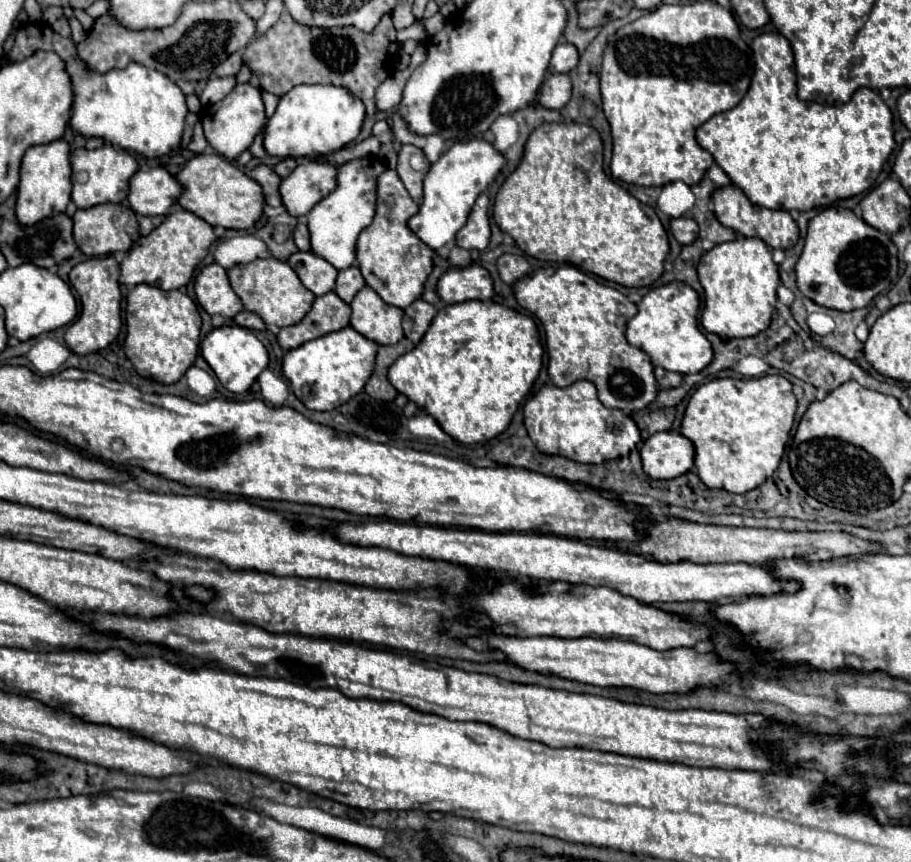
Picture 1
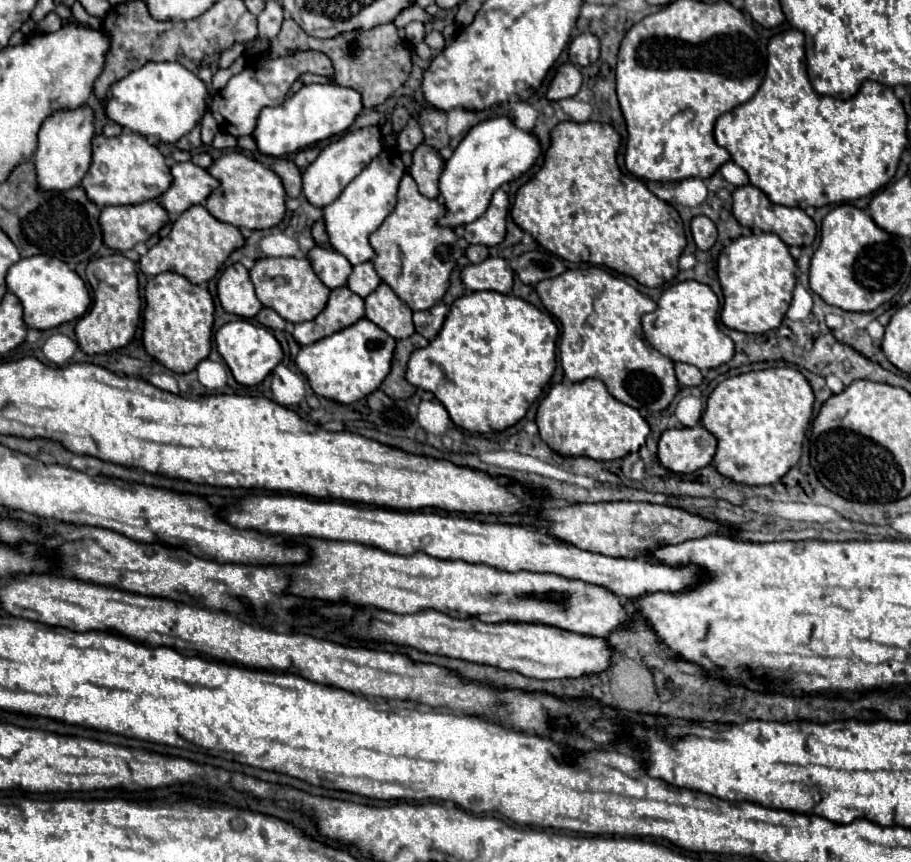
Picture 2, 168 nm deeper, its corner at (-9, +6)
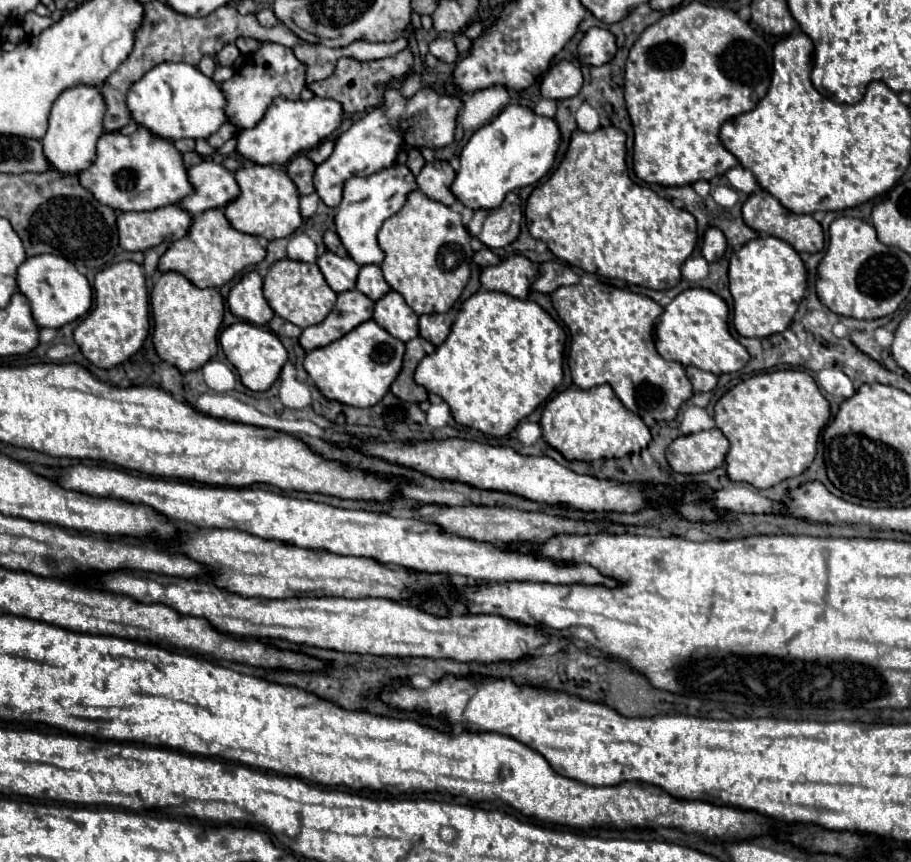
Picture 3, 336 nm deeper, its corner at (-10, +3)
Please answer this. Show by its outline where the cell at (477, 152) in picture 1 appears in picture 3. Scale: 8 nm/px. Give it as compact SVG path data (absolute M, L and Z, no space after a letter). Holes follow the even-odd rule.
M509 105L491 123L483 125L479 131L475 131L473 137L469 139L469 143L463 147L461 157L459 157L461 167L451 185L451 191L463 205L467 205L471 209L499 207L509 191L533 185L549 173L549 169L555 165L555 155L557 155L559 145L561 145L561 133L559 133L559 125L553 117L535 115L529 107L523 107L523 105Z

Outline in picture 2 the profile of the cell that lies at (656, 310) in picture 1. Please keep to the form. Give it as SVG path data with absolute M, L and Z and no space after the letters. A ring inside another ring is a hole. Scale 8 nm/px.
M696 280L678 282L662 292L654 312L642 316L644 338L672 362L686 362L708 372L734 356L734 342L716 324L718 308L718 298L710 286Z

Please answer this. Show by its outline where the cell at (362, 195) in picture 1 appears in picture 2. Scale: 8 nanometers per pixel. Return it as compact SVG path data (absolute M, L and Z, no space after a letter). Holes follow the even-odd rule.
M382 150L344 190L342 194L324 208L324 222L330 244L336 252L348 258L352 266L368 262L374 258L374 250L368 242L368 236L384 222L384 218L396 206L398 182L404 176L406 168L392 150Z

